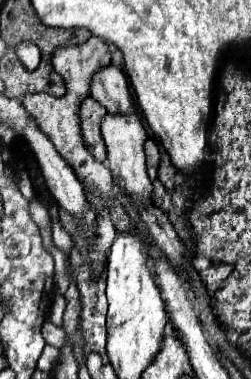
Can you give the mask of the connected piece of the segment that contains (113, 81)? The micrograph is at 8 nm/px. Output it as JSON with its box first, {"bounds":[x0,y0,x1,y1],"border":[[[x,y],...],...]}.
{"bounds":[92,64,132,114],"border":[[[108,64],[108,68],[102,68],[96,76],[92,76],[92,98],[108,112],[126,114],[132,108],[132,96],[124,70]]]}

